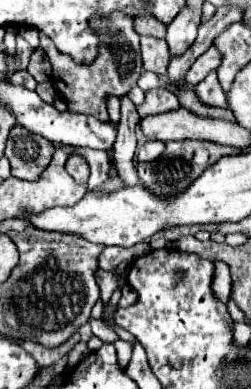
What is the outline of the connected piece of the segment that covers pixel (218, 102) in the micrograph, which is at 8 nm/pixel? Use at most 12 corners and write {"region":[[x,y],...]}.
{"region":[[217,73],[207,75],[195,89],[207,107],[227,107]]}

